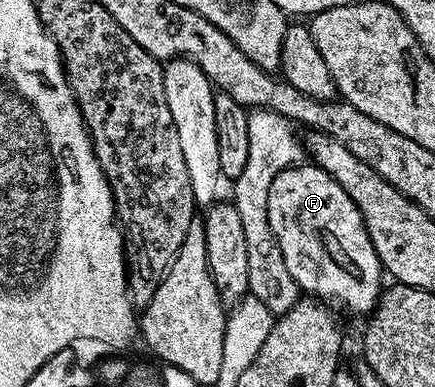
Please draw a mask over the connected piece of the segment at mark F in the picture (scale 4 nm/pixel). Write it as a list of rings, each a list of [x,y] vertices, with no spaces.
[[[301,162],[282,170],[270,182],[270,190],[270,230],[280,241],[290,278],[294,278],[301,293],[333,305],[341,304],[348,312],[371,313],[382,291],[382,269],[354,198],[314,162]]]

